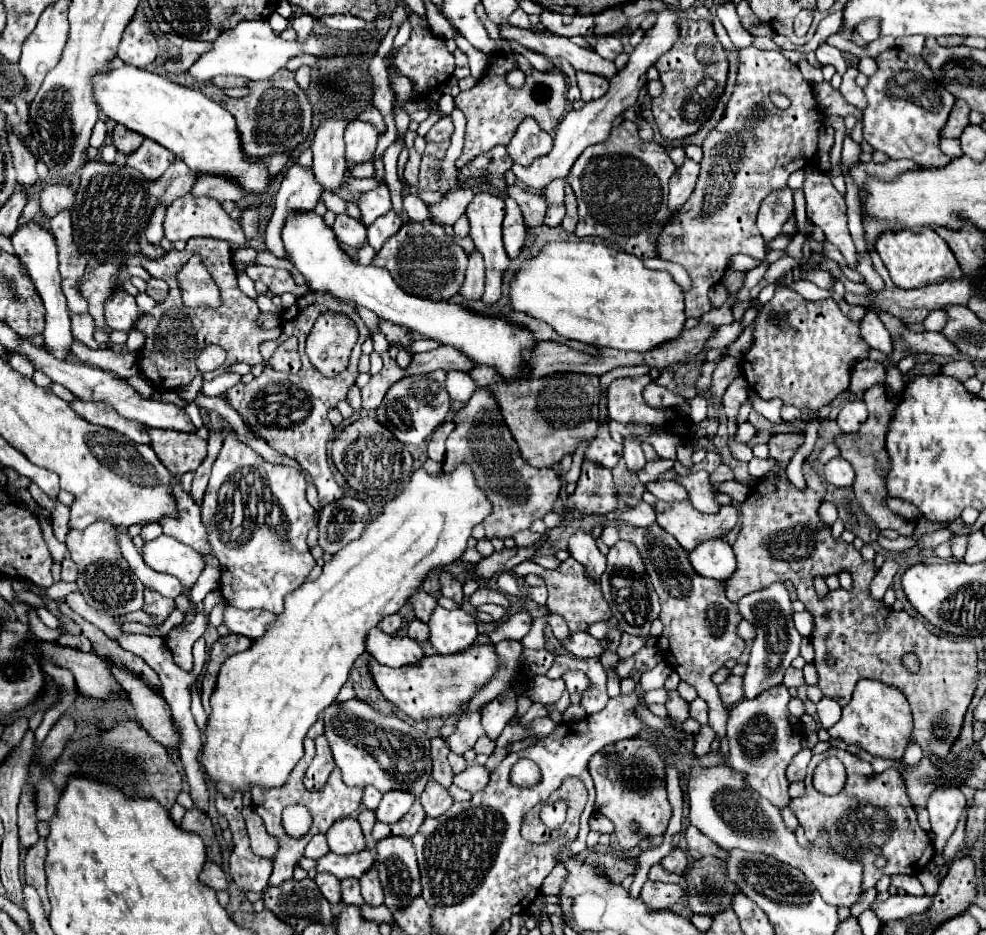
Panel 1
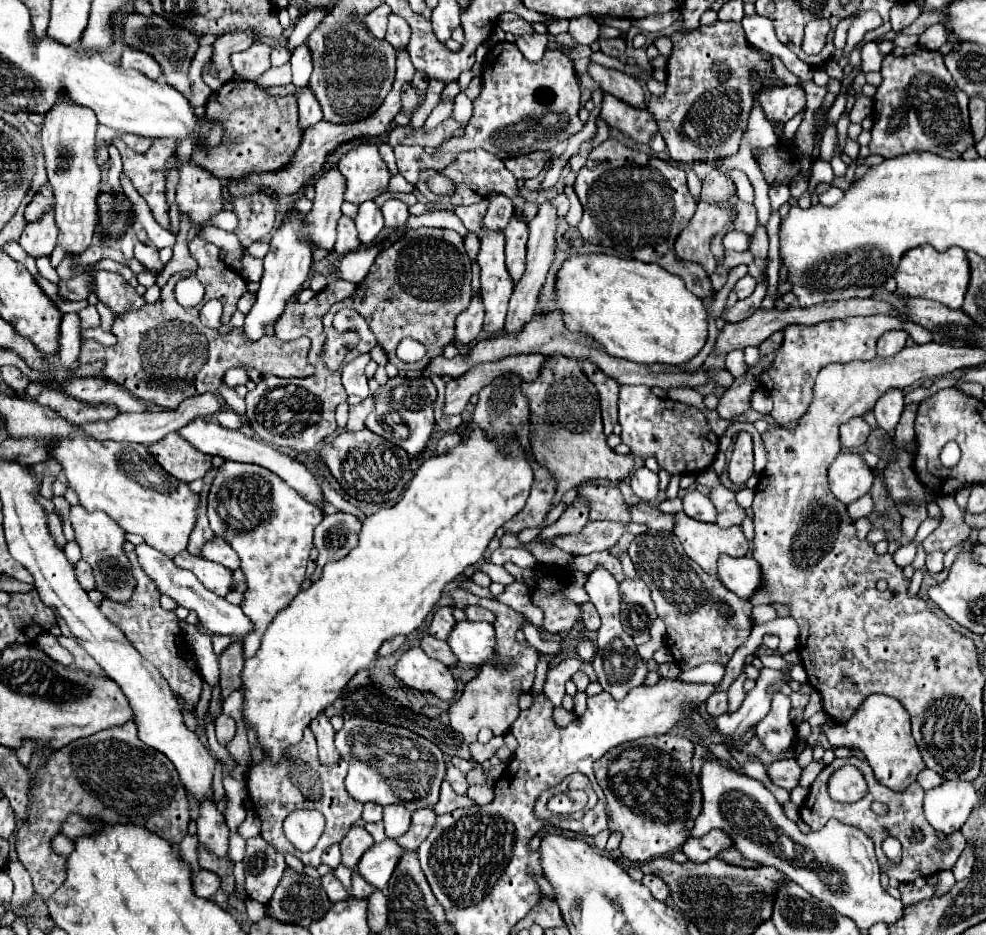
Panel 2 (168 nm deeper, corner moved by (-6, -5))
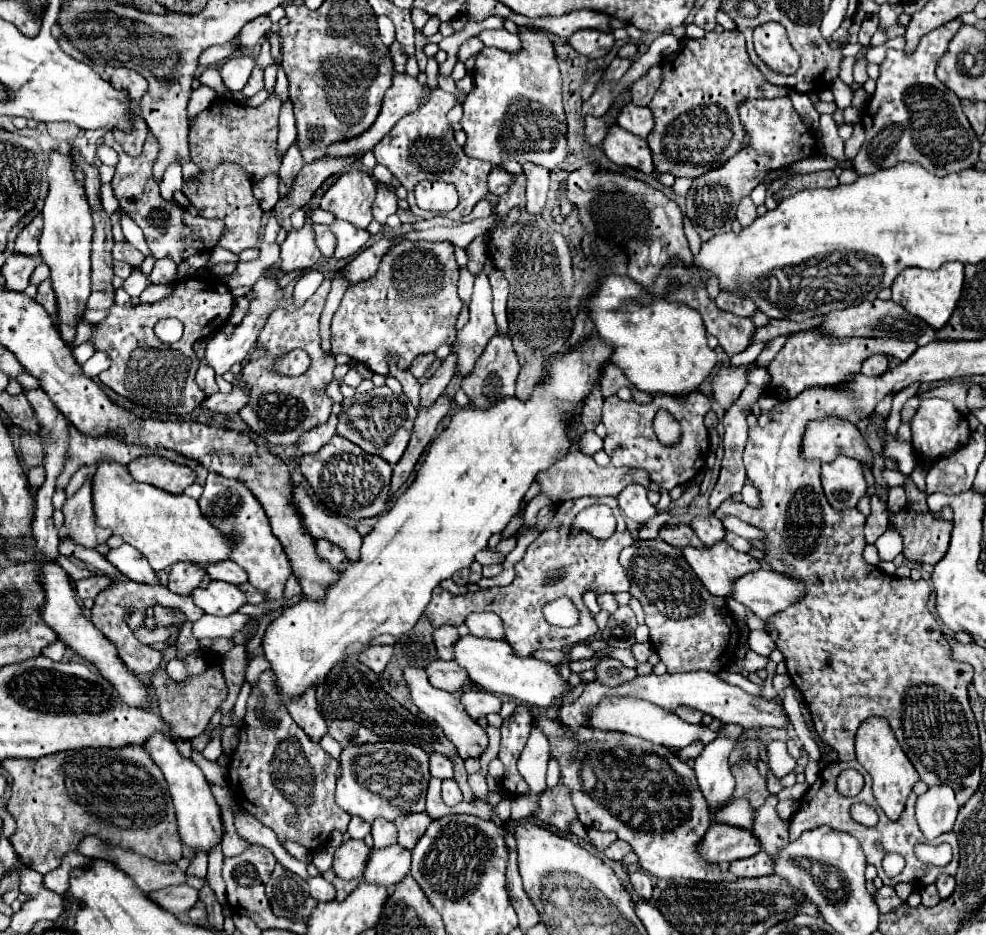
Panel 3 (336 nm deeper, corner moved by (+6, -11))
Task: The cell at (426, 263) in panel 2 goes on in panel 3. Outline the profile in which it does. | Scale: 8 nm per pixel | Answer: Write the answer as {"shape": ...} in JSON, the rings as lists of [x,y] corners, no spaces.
{"shape":[[[397,246],[391,248],[391,250],[385,254],[385,258],[383,258],[383,262],[381,262],[381,268],[377,270],[377,274],[375,274],[373,278],[369,278],[369,280],[365,280],[365,282],[361,282],[361,284],[355,284],[353,288],[349,288],[349,290],[345,292],[345,296],[343,296],[343,300],[341,300],[341,306],[337,308],[337,312],[335,312],[335,316],[333,316],[333,324],[331,324],[331,332],[333,332],[333,338],[331,338],[331,342],[333,342],[333,354],[347,354],[351,360],[357,358],[357,362],[369,366],[373,372],[381,372],[383,376],[387,376],[387,372],[389,372],[387,354],[397,354],[397,368],[407,370],[409,364],[411,364],[419,354],[435,352],[439,344],[449,344],[449,346],[451,346],[453,340],[455,340],[455,334],[457,334],[457,332],[455,332],[455,322],[457,322],[457,316],[459,316],[459,312],[461,312],[461,308],[463,308],[463,304],[461,304],[461,300],[459,300],[459,296],[457,296],[457,280],[459,280],[459,268],[457,268],[457,266],[455,266],[455,268],[451,268],[451,266],[441,268],[441,266],[437,266],[437,262],[435,262],[431,256],[421,256],[421,250],[419,250],[419,258],[411,258],[411,252],[409,252],[407,248],[401,248],[401,252],[399,252]]]}

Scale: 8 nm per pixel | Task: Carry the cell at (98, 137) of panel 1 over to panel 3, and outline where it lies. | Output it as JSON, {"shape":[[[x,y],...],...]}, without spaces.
{"shape":[[[99,145],[96,155],[104,165],[115,166],[118,162],[117,152],[106,145]]]}

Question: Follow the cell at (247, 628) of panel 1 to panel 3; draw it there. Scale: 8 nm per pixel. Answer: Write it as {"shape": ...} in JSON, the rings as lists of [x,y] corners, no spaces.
{"shape":[[[121,544],[119,548],[111,548],[105,558],[129,580],[139,582],[139,584],[149,584],[149,586],[157,586],[157,574],[153,572],[153,568],[149,568],[149,562],[145,560],[145,556],[141,556],[141,552],[137,552],[133,546],[129,544]]]}

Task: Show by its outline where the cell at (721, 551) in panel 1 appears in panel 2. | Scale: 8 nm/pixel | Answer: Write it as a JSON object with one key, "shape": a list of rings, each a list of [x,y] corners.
{"shape":[[[725,554],[717,562],[717,578],[739,598],[751,598],[761,586],[761,568],[751,556],[733,558]]]}

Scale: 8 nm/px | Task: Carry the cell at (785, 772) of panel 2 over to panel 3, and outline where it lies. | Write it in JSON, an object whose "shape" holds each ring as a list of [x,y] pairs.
{"shape":[[[745,762],[741,766],[731,766],[731,774],[735,776],[735,782],[737,782],[735,798],[749,800],[753,810],[763,806],[763,802],[769,796],[769,790],[767,790],[767,782],[759,776],[755,764]]]}

